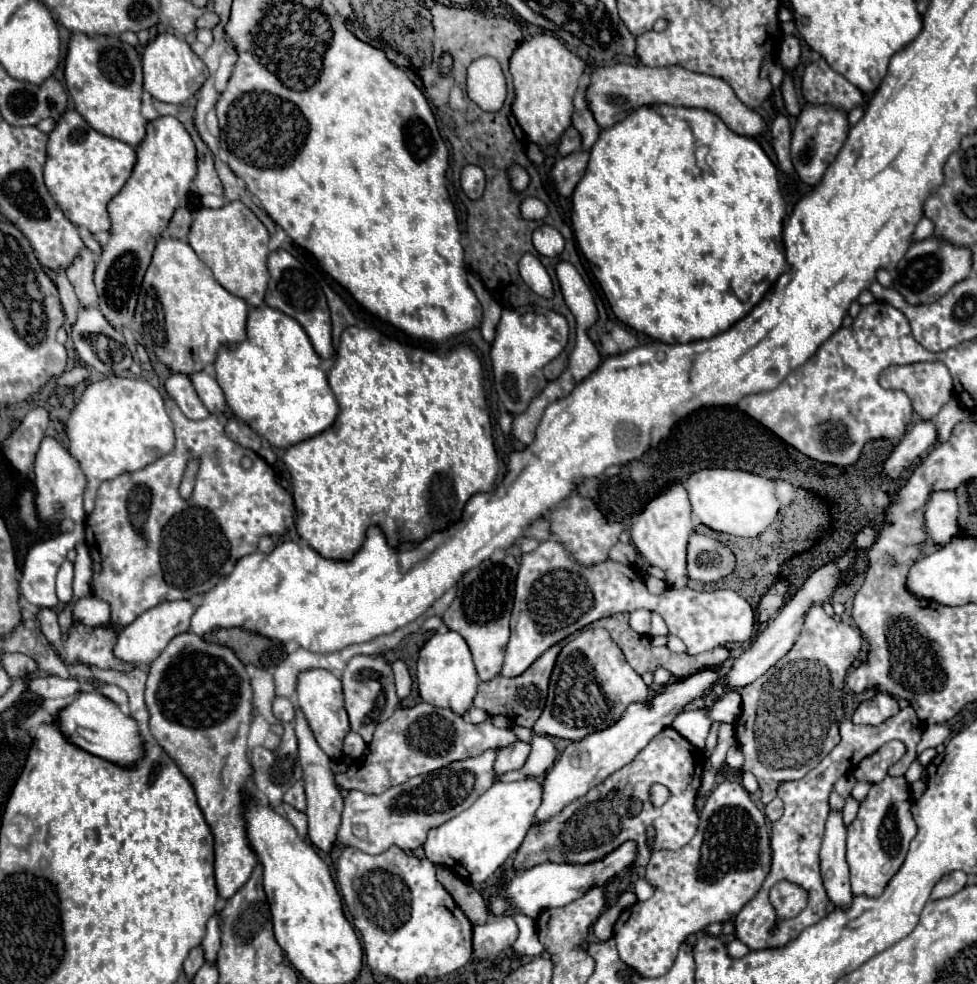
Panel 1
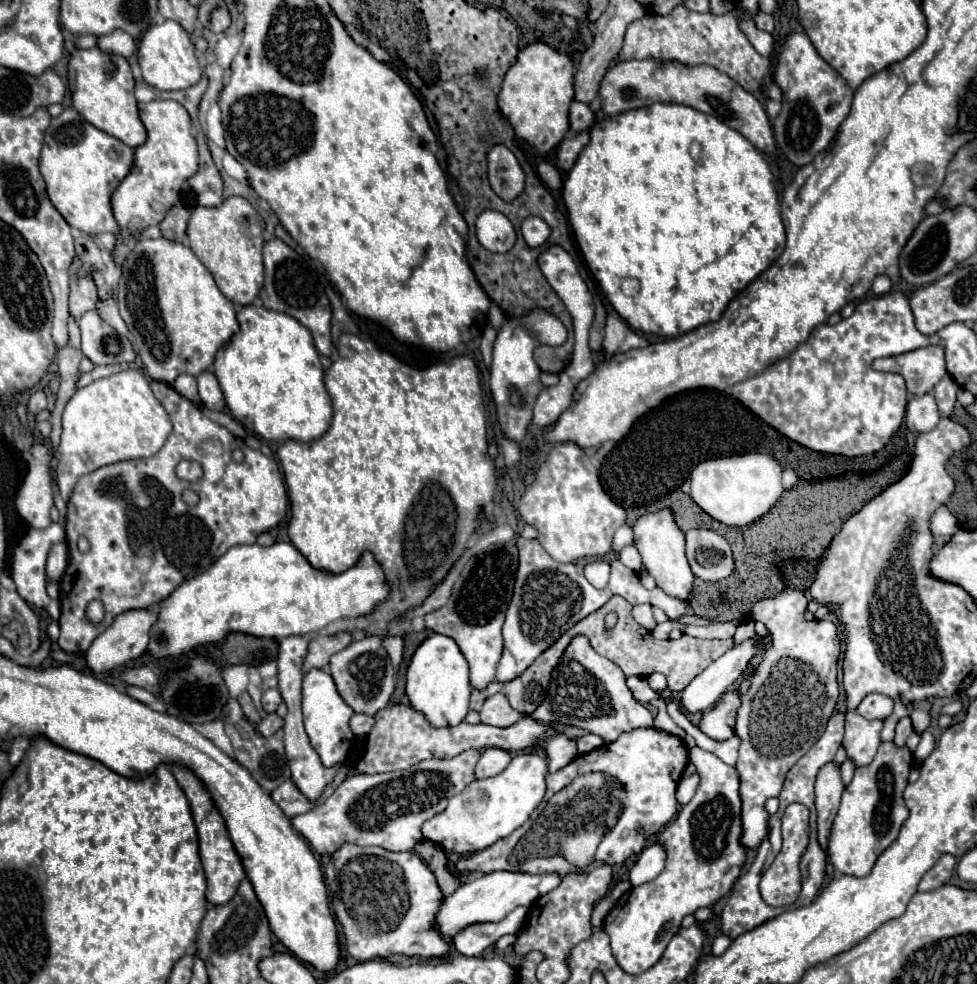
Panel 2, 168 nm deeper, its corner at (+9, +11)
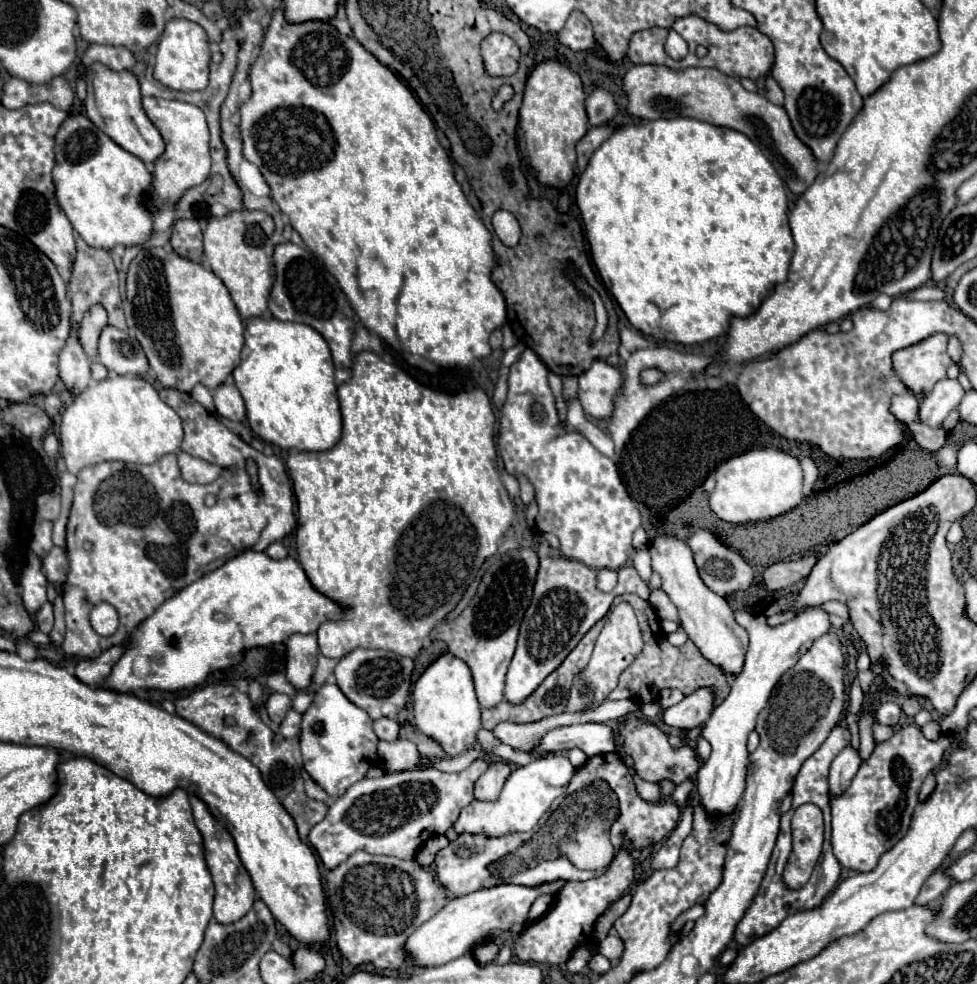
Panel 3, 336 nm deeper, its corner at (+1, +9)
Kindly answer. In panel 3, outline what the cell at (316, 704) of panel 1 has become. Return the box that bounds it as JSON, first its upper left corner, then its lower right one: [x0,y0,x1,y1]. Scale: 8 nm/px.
[300,682,378,798]

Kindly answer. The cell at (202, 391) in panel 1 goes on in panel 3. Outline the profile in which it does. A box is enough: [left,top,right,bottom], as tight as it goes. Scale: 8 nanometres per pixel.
[214,384,246,422]

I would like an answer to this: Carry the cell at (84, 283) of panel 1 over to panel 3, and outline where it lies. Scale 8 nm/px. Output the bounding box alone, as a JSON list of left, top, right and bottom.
[80,304,106,356]

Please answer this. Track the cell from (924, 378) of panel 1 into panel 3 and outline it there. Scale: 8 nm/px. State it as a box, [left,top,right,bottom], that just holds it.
[894,336,952,396]

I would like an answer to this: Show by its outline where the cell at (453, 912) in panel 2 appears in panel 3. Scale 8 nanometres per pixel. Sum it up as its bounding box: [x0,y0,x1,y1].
[406,880,566,966]

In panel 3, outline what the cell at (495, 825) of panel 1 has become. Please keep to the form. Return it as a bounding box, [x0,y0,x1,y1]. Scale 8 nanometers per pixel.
[454,754,576,838]

